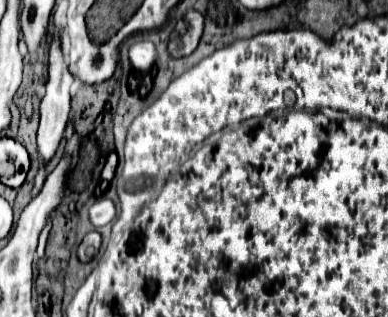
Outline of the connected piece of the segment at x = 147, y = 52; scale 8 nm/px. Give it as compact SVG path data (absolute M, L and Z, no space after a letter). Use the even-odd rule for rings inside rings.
M139 41L129 47L129 61L137 71L149 71L157 59L155 45L151 41Z

